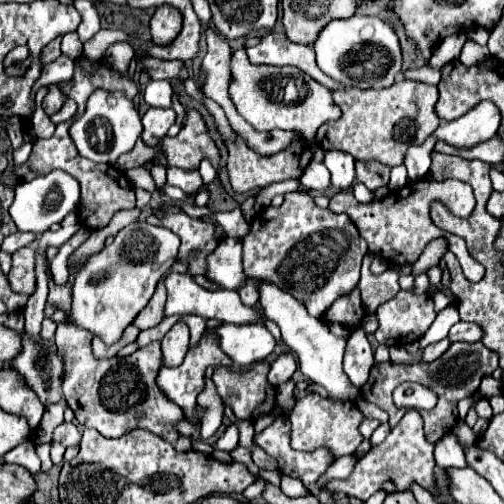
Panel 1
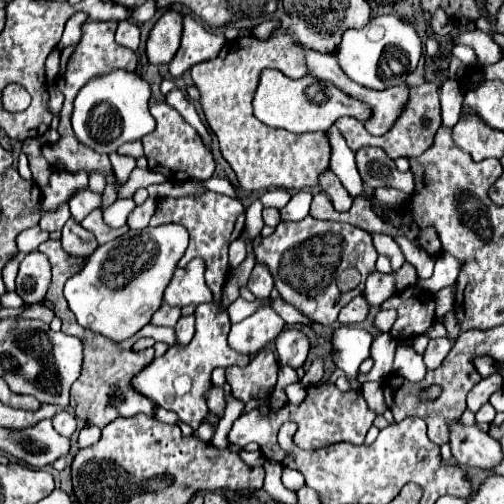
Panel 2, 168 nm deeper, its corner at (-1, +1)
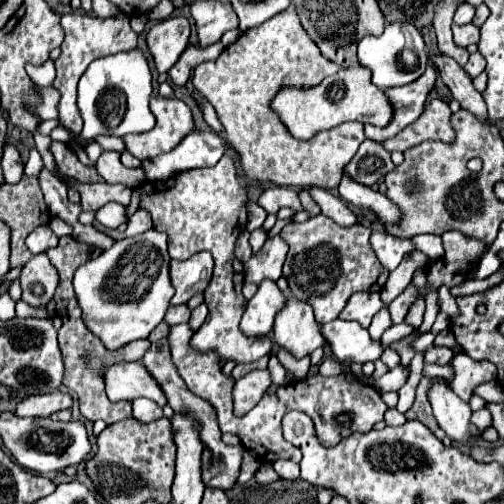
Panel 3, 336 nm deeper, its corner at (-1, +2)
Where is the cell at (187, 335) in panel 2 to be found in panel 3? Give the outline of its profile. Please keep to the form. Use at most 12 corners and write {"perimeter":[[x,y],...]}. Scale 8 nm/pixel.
{"perimeter":[[199,304],[191,314],[191,328],[199,330],[199,326],[207,318],[207,304]]}

